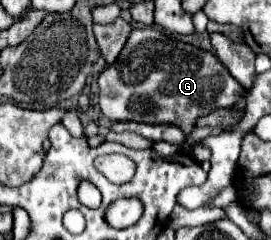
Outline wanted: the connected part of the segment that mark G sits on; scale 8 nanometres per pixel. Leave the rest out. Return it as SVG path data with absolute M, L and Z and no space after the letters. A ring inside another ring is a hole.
M155 28L133 30L121 56L115 64L107 66L99 76L99 104L109 120L145 120L145 122L171 122L179 124L185 134L193 130L199 116L213 112L219 106L231 106L243 98L243 86L227 72L227 68L207 50L195 48L191 44L175 42Z

